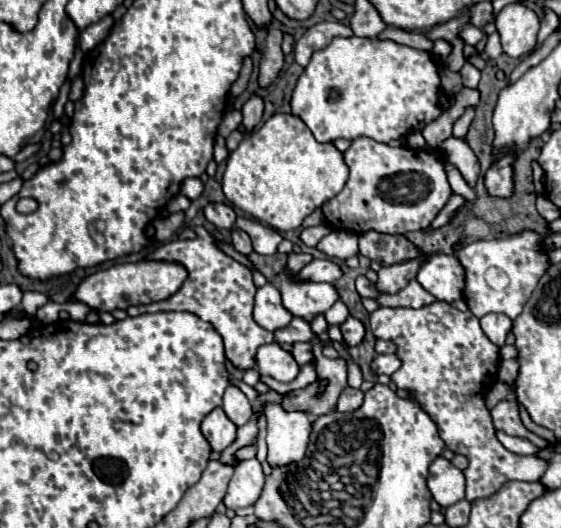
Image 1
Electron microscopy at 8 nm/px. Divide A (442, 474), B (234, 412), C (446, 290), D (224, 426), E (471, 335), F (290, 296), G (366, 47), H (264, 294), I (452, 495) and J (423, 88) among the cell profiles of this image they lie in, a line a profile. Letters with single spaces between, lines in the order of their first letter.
A I
B
C
D
E
F
G J
H

